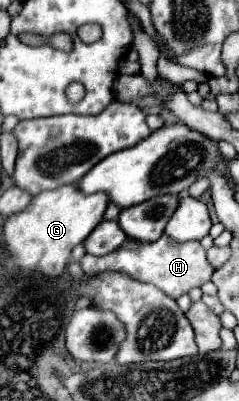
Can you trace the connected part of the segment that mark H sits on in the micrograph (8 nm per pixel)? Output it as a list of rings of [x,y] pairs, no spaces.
[[[166,233],[154,243],[132,241],[128,237],[124,241],[124,245],[120,245],[116,251],[104,255],[104,257],[92,257],[92,255],[86,253],[82,257],[80,265],[82,265],[82,271],[86,275],[96,275],[96,273],[102,273],[102,271],[128,273],[130,277],[136,277],[138,281],[156,285],[168,297],[174,297],[174,299],[188,293],[192,287],[202,287],[204,283],[208,283],[212,279],[212,273],[214,273],[214,267],[206,261],[206,251],[202,249],[202,245],[198,241],[178,243],[172,237],[168,237]]]

